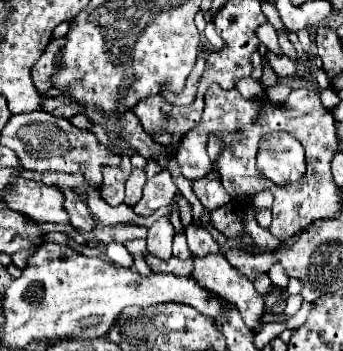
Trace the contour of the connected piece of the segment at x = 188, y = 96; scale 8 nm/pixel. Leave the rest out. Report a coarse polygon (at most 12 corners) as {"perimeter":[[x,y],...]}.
{"perimeter":[[188,77],[186,89],[172,99],[174,105],[190,105],[196,99],[198,83]]}

